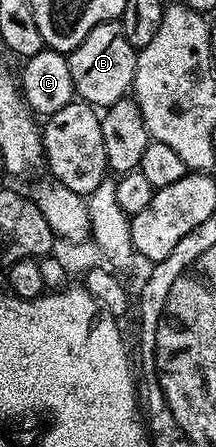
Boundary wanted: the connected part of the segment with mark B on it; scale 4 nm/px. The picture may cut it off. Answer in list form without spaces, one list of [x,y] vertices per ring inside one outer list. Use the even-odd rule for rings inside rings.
[[[120,21],[104,22],[95,28],[67,55],[73,93],[94,108],[108,108],[132,91],[137,67],[137,51],[127,40]]]

